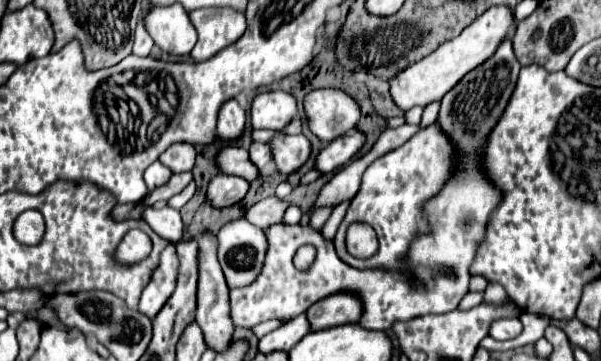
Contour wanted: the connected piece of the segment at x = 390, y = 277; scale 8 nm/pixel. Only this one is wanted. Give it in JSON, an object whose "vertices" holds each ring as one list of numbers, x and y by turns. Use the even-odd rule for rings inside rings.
{"vertices":[[505,39,489,61,467,73,443,97,437,123,447,135,457,161,439,193,423,205,423,213,431,229,429,233,419,233,413,239,403,271,387,271,381,267,359,271,339,259,333,241,325,239,321,229,299,223,277,223,265,231,267,261,263,263,263,271,257,275,255,283,229,291,231,321,237,327,251,329,257,323,275,317,293,319,299,313,305,313,315,301,337,291,353,291,361,295,363,317,359,323,365,329,387,331,395,321,457,309,457,303,469,293,469,267,477,255,479,243,485,237,489,217,503,201,503,191,499,191,499,187,495,187,495,183,487,177,479,155,483,155,487,137,491,135,495,121,501,119,513,95,519,69,521,65,513,55,511,41],[301,245,313,245,317,249,317,257,309,271,297,271,291,261],[413,283,417,285,413,287]]}

